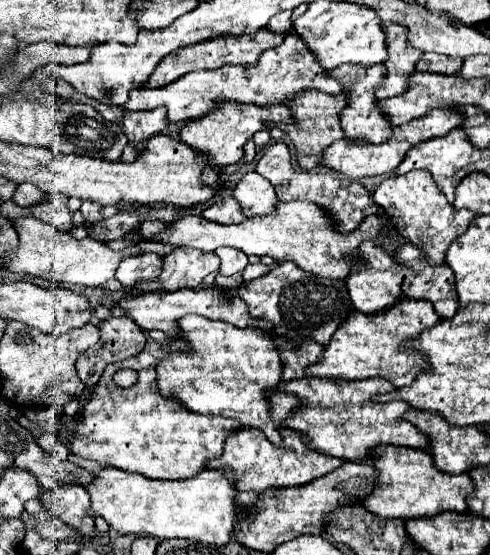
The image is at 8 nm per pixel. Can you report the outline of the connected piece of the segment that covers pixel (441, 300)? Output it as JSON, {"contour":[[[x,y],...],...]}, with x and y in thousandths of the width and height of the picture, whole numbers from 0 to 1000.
{"contour":[[[843,449],[806,452],[806,467],[831,477],[831,495],[822,503],[822,524],[835,539],[871,539],[884,546],[900,575],[920,575],[937,557],[937,535],[929,528],[929,495],[916,477],[880,477],[863,452],[847,463]]]}

